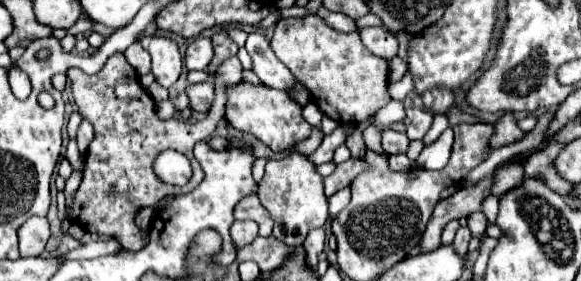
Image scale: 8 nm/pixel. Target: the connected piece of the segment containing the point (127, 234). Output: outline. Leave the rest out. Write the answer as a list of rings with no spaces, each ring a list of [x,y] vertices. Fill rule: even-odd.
[[[113,54],[107,64],[93,76],[71,68],[67,78],[71,80],[77,110],[95,128],[95,138],[85,154],[85,176],[73,196],[73,222],[83,226],[87,232],[117,238],[119,244],[127,250],[141,250],[147,244],[147,234],[133,222],[137,210],[143,206],[155,206],[169,194],[191,192],[203,180],[203,170],[193,156],[193,146],[199,140],[209,140],[215,132],[217,122],[225,114],[225,88],[231,82],[242,80],[242,70],[237,56],[223,62],[223,66],[213,76],[215,98],[211,112],[205,120],[187,124],[177,118],[161,120],[155,114],[153,98],[141,88],[135,70],[129,66],[123,54]],[[167,148],[185,154],[193,166],[191,180],[181,188],[157,180],[153,172],[155,156]]]

